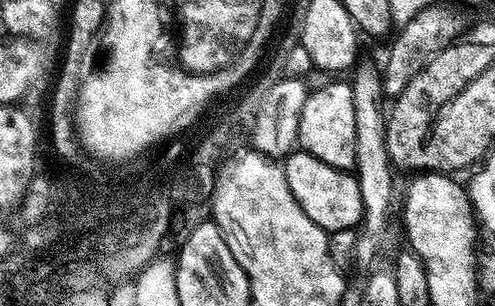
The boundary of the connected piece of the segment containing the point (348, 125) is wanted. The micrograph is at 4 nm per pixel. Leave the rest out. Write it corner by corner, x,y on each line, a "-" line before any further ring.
336,78
316,91
309,91
298,122
298,144
303,151
335,168
356,167
356,134
354,130
354,94
351,83

